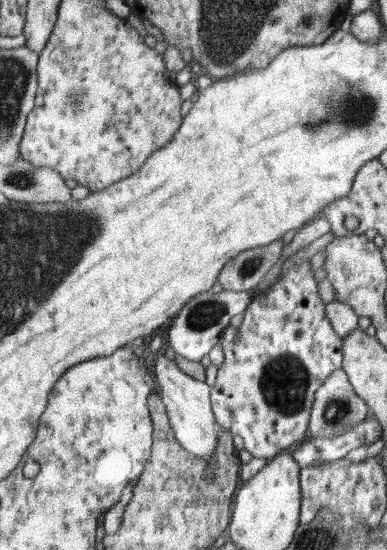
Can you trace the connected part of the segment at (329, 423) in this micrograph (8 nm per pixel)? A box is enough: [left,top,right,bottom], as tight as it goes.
[309,368,367,439]

